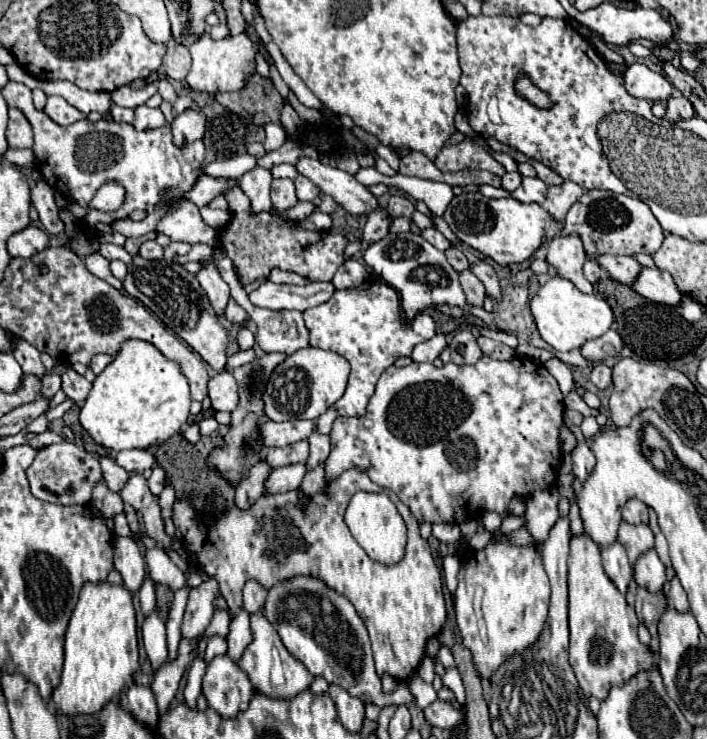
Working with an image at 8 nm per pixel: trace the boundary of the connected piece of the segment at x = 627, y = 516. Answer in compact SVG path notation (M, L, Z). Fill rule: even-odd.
M628 500L622 508L622 518L630 524L648 524L648 506L640 500Z

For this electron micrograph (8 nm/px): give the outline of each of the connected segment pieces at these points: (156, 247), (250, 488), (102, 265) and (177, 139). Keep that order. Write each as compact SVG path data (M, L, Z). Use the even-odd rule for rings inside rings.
M150 240L150 242L144 242L138 250L138 254L146 260L160 260L162 258L162 246L156 242L156 240Z
M262 460L260 464L252 468L248 478L240 482L240 486L236 488L236 498L234 498L234 504L238 506L238 510L248 510L264 494L264 480L268 478L268 474L270 474L270 468Z
M94 252L94 254L86 256L86 268L88 268L92 274L96 274L98 278L106 280L108 284L112 284L114 288L122 290L122 282L116 280L116 278L112 276L112 272L110 272L110 260L106 260L100 252Z
M186 110L174 118L170 128L174 144L178 148L184 148L186 144L192 144L204 136L204 114L200 110Z

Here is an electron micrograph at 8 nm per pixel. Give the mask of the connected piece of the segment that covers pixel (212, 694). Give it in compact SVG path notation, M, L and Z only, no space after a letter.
M216 656L206 668L206 674L202 680L202 694L206 696L210 708L220 712L220 716L228 718L228 716L236 716L236 712L240 712L248 706L248 700L254 696L254 688L250 684L248 676L238 668L238 664L232 658Z

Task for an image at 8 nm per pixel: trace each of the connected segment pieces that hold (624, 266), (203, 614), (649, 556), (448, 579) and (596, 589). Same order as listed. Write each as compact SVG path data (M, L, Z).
M600 256L600 266L618 282L632 286L638 274L642 272L642 264L632 256Z
M208 576L200 586L190 590L184 622L182 622L182 636L184 638L194 638L200 636L214 614L214 598L220 594L216 578Z
M646 550L634 564L634 580L638 586L644 586L648 592L662 590L666 582L664 564L660 562L656 550Z
M447 555L443 559L443 574L446 583L446 587L454 599L454 592L458 583L458 572L460 569L460 560L453 555Z
M590 536L572 538L568 556L568 598L570 598L570 666L584 690L584 696L604 700L612 684L624 684L636 672L658 664L658 656L638 640L638 620L634 607L618 592L606 576L600 560L600 548Z

